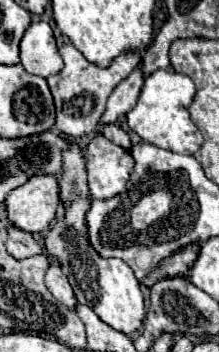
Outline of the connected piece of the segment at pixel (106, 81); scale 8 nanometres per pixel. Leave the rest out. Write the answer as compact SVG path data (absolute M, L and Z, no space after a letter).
M64 42L64 46L60 48L60 56L64 60L64 70L58 72L56 76L46 78L50 92L54 96L56 128L68 136L80 138L96 132L108 96L142 62L142 58L136 56L134 52L126 52L118 56L110 68L98 68L96 64L90 64L70 42Z

